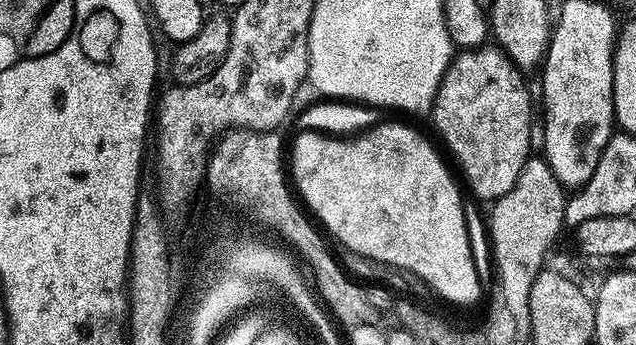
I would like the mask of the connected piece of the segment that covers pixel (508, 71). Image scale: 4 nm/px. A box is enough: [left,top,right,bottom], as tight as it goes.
[430,45,532,200]

